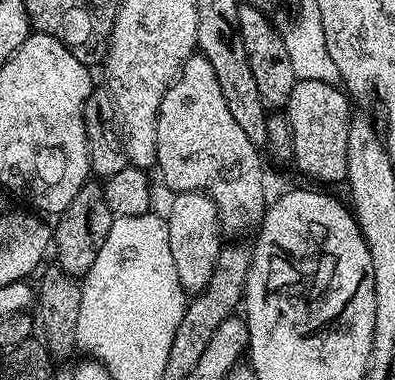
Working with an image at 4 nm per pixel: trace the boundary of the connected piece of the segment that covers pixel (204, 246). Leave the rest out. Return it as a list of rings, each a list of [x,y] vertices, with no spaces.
[[[181,191],[166,210],[168,232],[170,233],[170,253],[174,257],[174,269],[178,272],[178,281],[185,292],[199,293],[206,289],[210,273],[214,273],[214,261],[222,246],[222,228],[220,214],[214,201],[202,191]]]

